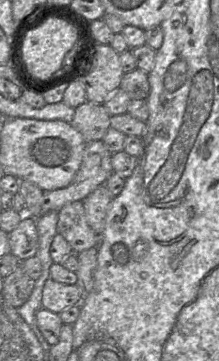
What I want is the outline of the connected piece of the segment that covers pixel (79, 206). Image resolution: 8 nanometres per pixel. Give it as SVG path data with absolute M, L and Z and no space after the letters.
M82 201L68 203L58 211L56 230L57 234L61 235L68 242L74 254L97 247L99 242L99 236L87 223Z

